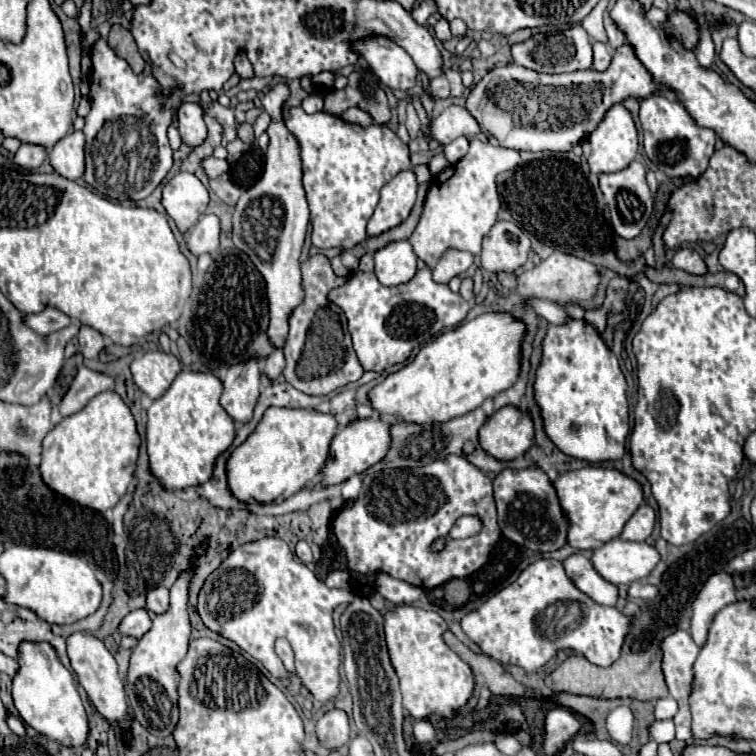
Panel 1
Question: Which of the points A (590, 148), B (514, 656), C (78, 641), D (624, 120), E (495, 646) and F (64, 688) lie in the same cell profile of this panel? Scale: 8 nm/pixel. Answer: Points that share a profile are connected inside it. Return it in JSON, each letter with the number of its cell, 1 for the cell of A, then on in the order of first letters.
{"A":1,"B":2,"C":3,"D":1,"E":2,"F":4}

